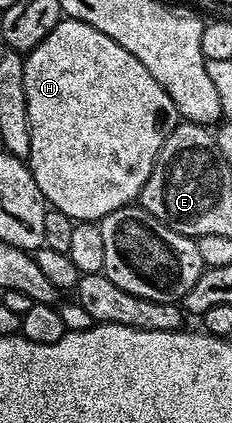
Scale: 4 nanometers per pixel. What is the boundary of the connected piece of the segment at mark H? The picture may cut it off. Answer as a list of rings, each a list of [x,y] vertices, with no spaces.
[[[62,18],[56,23],[54,30],[50,30],[50,34],[46,34],[46,38],[42,38],[42,42],[38,42],[38,46],[34,46],[32,51],[24,56],[24,89],[26,90],[26,110],[30,122],[30,154],[26,158],[26,163],[32,169],[34,182],[38,182],[38,190],[44,196],[45,201],[51,207],[62,210],[62,214],[66,214],[74,222],[99,222],[114,210],[127,208],[133,202],[139,201],[140,191],[146,186],[146,182],[154,170],[154,162],[158,158],[166,138],[182,120],[180,111],[174,106],[170,94],[166,94],[166,90],[162,90],[162,86],[158,86],[158,82],[154,82],[150,70],[146,70],[146,66],[142,66],[142,62],[138,62],[138,58],[134,58],[134,54],[130,54],[130,50],[118,46],[118,42],[114,42],[114,38],[102,34],[102,30],[94,30],[94,26],[81,20]]]

